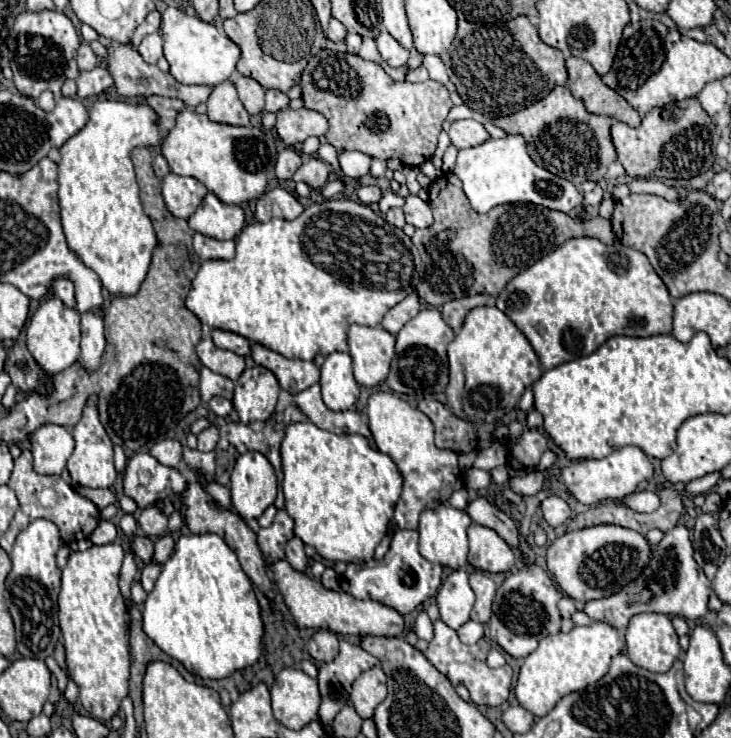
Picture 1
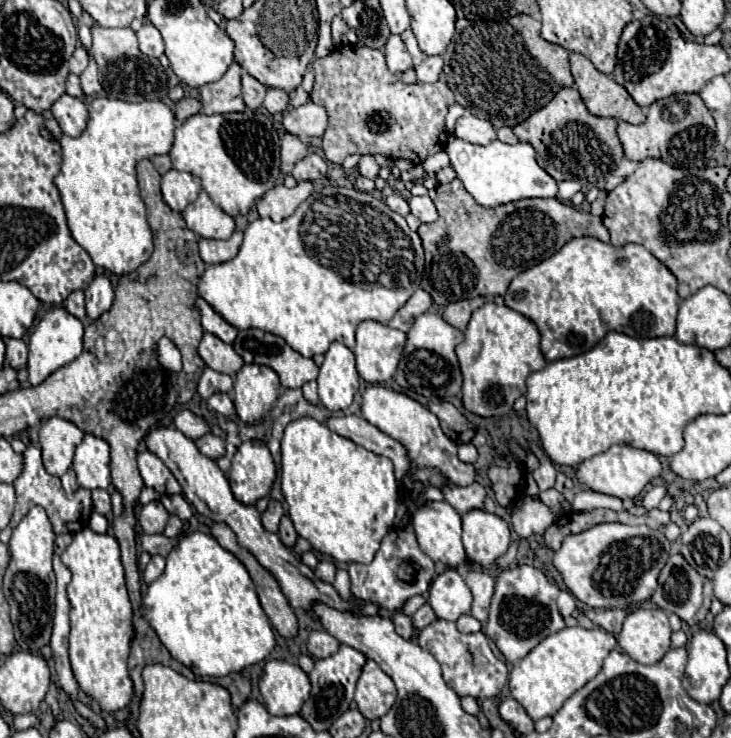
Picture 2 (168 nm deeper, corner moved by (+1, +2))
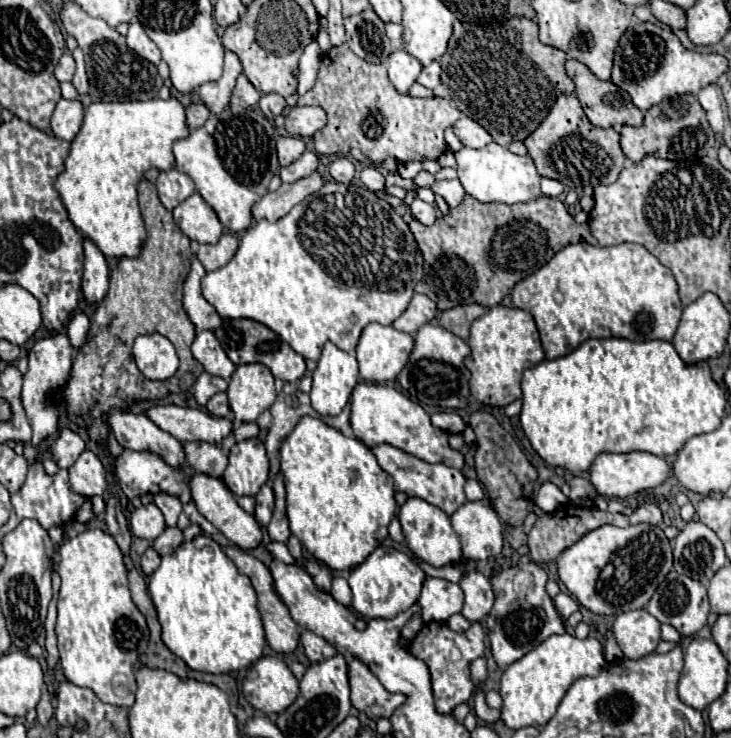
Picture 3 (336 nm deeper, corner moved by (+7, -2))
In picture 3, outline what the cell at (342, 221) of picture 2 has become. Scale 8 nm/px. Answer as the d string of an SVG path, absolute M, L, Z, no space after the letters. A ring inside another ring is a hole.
M326 183L318 193L308 195L298 203L286 217L274 223L262 219L250 225L230 263L218 271L206 273L202 279L202 295L220 317L264 323L298 355L318 361L326 341L352 353L368 323L392 325L408 307L420 279L422 255L402 217L364 185Z

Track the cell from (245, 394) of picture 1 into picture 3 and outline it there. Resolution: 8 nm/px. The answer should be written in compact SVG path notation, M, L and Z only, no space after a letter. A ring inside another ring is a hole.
M260 363L238 365L226 395L236 423L254 423L258 415L266 411L276 399L274 377L268 367Z

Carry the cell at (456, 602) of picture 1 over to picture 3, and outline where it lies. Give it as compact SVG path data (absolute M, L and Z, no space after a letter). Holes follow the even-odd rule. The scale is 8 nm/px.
M426 577L422 595L418 599L422 607L422 619L428 621L448 621L454 613L462 611L464 605L464 593L456 583L450 583L446 579L434 579Z

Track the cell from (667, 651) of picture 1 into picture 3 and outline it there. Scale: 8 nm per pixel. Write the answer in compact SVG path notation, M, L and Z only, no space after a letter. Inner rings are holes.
M626 611L614 619L614 637L626 659L642 659L660 643L660 621L648 611Z

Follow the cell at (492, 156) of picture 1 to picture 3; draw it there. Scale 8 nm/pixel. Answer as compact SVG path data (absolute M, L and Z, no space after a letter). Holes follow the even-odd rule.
M488 143L484 149L468 149L462 147L454 153L458 179L468 195L478 199L480 203L522 203L538 199L540 193L540 175L528 155L514 155L506 147L496 143Z

